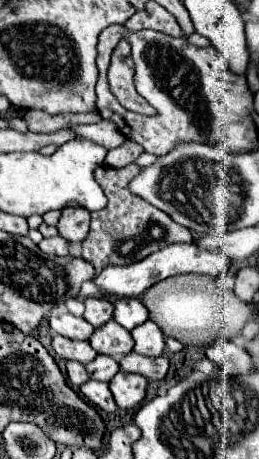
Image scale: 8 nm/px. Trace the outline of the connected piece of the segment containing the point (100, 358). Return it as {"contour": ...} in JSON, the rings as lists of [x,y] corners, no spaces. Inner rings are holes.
{"contour":[[[98,354],[92,362],[86,364],[86,370],[88,370],[88,374],[90,374],[92,380],[110,382],[118,374],[120,366],[118,366],[118,362],[114,358],[104,356],[104,354]]]}

